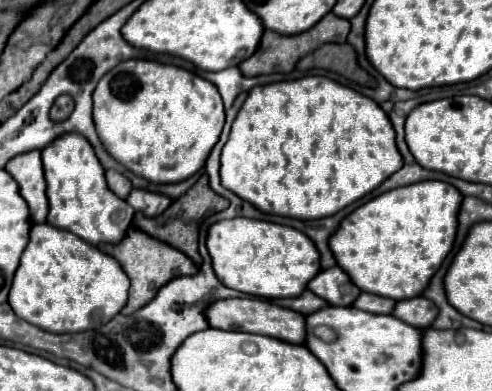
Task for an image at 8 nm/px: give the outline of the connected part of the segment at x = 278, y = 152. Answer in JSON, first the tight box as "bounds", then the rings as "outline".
{"bounds":[221,76,403,220],"outline":[[[305,76],[305,78],[297,78],[297,80],[283,80],[283,82],[271,82],[271,84],[255,86],[249,90],[249,96],[241,106],[241,110],[239,110],[239,114],[231,126],[229,140],[221,152],[221,182],[225,188],[235,192],[239,198],[251,202],[253,206],[257,206],[259,210],[263,210],[267,214],[279,214],[279,216],[301,218],[301,220],[325,218],[325,216],[339,212],[347,204],[359,200],[367,192],[375,190],[383,180],[393,176],[403,164],[403,158],[399,160],[399,156],[401,154],[395,146],[395,130],[393,130],[387,114],[379,108],[379,104],[375,100],[371,100],[371,98],[367,98],[367,96],[347,88],[347,86],[341,86],[339,82],[333,82],[327,76]]]}

